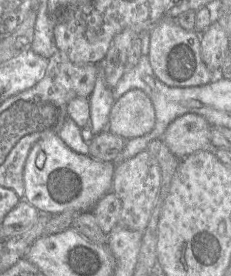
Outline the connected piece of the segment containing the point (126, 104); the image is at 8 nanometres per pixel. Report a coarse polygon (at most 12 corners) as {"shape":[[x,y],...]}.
{"shape":[[132,89],[115,101],[107,130],[128,140],[155,126],[149,96]]}

